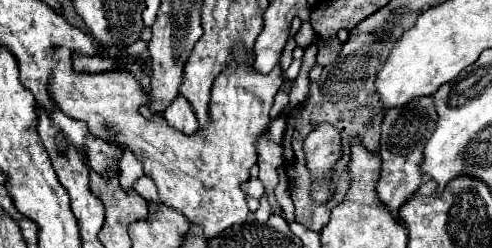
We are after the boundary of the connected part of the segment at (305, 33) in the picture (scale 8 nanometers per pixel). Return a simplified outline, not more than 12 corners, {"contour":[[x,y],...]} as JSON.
{"contour":[[309,22],[295,34],[301,48],[317,44],[317,34]]}

